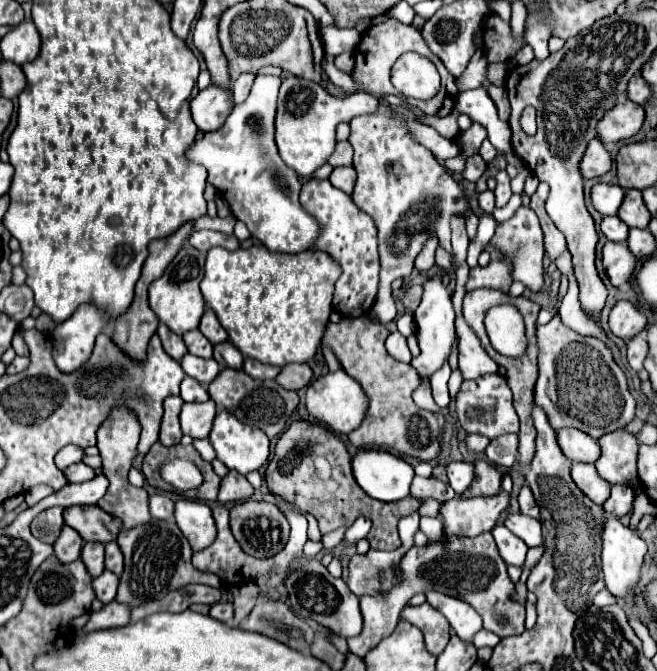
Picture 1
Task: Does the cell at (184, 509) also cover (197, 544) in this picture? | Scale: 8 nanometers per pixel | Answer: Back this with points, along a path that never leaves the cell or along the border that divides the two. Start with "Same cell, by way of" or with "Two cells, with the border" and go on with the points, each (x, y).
Same cell, by way of (193, 528), (201, 538)

